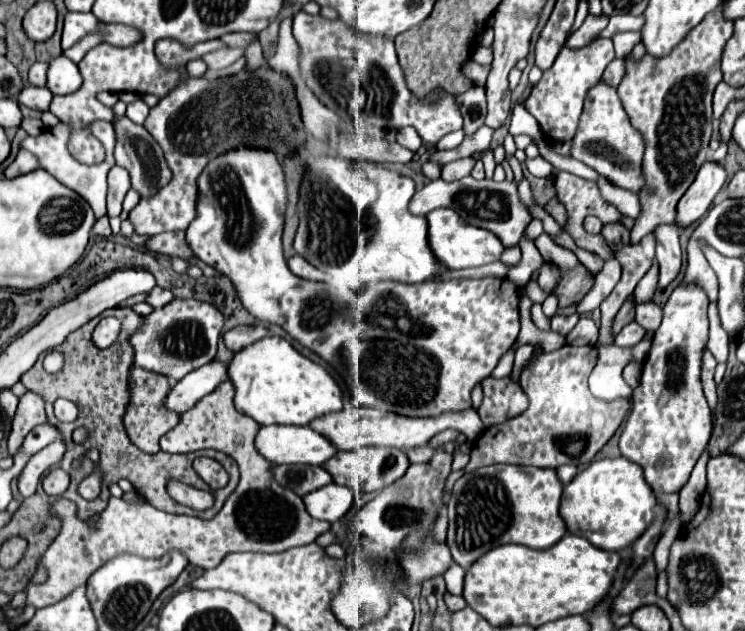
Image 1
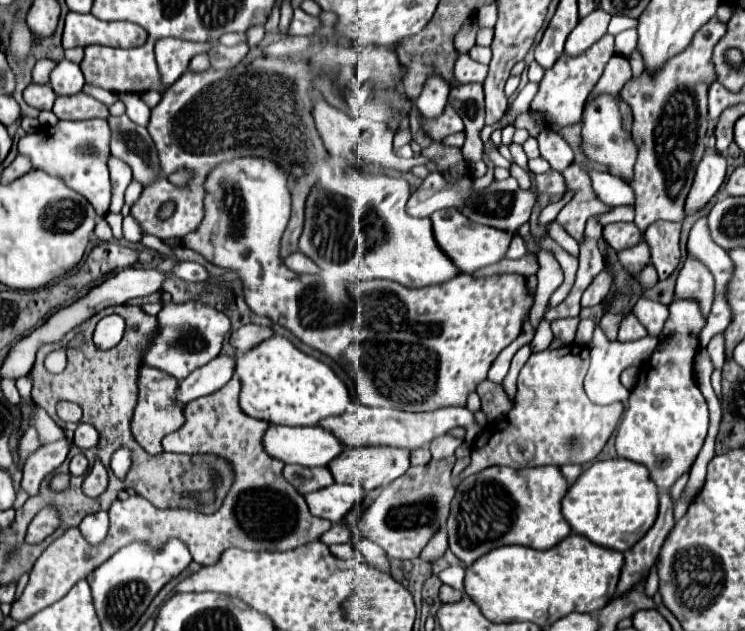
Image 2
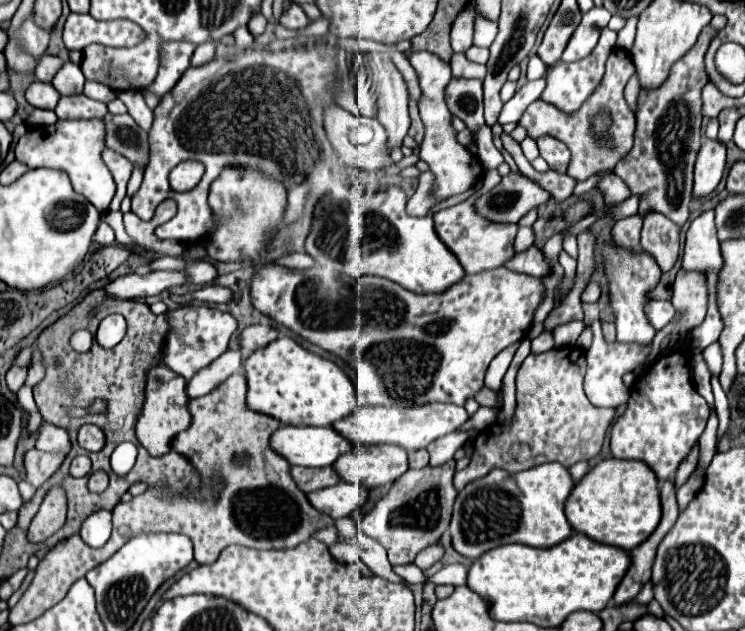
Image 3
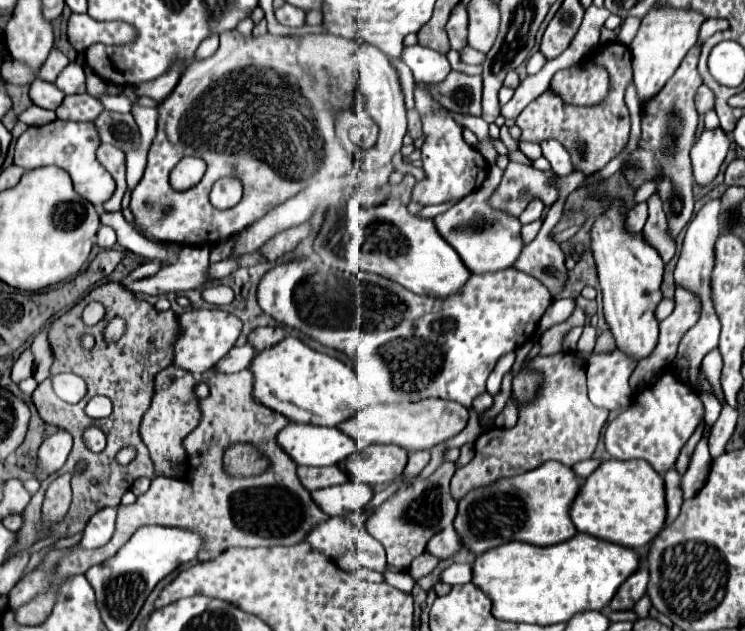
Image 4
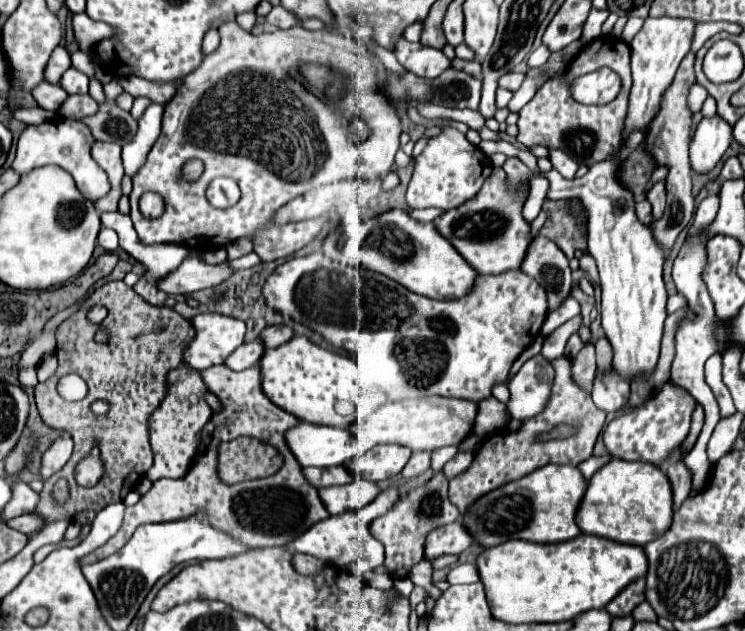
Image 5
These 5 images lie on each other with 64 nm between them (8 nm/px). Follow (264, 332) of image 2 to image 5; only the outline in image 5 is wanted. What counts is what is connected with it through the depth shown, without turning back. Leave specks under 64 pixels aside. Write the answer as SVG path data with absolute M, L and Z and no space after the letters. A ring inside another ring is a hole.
M280 324L280 326L268 326L268 328L264 328L260 332L258 340L264 344L264 348L278 348L280 344L288 342L292 336L294 336L292 328Z

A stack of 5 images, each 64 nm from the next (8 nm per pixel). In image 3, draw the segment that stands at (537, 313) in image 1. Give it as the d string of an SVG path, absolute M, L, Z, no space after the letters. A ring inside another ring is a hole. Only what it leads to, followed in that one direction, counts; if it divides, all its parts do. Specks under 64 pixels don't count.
M546 330L532 340L532 352L544 352L544 350L550 350L552 346L554 346L552 332L546 332Z

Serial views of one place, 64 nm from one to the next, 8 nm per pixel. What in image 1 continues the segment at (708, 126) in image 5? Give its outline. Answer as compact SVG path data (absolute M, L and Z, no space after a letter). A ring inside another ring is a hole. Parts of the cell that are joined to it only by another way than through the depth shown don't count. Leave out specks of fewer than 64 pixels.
M706 162L692 186L686 190L686 194L680 198L676 206L676 220L674 224L680 228L688 228L694 222L698 222L708 208L712 206L714 196L726 182L726 170L722 164L716 162Z

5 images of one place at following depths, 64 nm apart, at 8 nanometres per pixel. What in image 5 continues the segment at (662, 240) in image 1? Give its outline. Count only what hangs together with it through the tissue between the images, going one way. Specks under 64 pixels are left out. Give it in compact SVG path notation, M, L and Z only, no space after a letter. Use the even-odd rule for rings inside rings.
M664 182L654 184L654 188L648 192L648 202L652 204L652 222L658 220L664 212L664 204L666 204L666 192L664 192Z

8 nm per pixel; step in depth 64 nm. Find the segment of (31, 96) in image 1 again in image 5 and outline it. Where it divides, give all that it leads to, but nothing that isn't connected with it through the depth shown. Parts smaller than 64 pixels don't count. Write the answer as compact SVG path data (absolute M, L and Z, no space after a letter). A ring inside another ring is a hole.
M42 80L42 82L32 90L32 96L34 96L34 100L38 102L40 108L52 110L52 112L56 112L56 110L62 106L62 102L68 98L68 94L66 94L58 84L50 84L50 82L46 82L46 80Z

